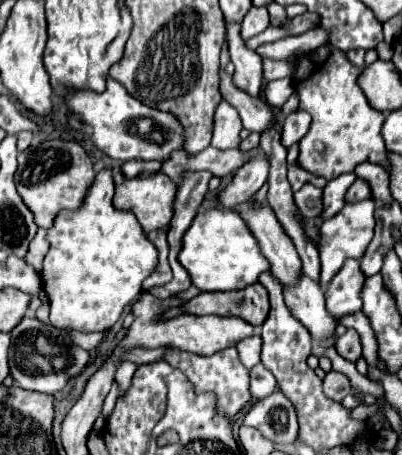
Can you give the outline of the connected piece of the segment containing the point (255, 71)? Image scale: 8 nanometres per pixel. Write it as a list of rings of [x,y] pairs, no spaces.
[[[226,24],[226,42],[230,46],[232,64],[236,66],[232,76],[234,86],[250,96],[260,96],[264,84],[262,58],[244,46],[244,40],[240,38],[240,24]]]

